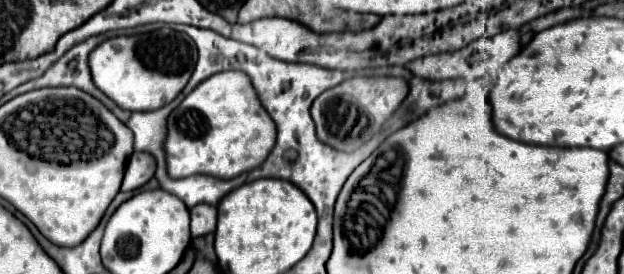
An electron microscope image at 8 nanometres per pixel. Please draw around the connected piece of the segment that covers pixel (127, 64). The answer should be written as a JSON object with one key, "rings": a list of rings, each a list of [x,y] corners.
{"rings":[[[164,26],[150,34],[116,36],[104,40],[88,56],[88,64],[92,70],[92,80],[98,90],[102,90],[120,108],[140,112],[154,110],[172,102],[188,84],[194,72],[196,58],[198,52],[192,38],[188,38],[188,34]]]}

